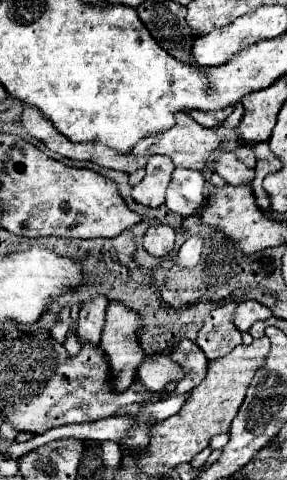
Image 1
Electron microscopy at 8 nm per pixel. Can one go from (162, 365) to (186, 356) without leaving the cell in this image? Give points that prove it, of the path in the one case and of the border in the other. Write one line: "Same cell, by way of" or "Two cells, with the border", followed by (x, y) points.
Two cells, with the border (170, 349), (172, 357), (175, 359), (175, 362), (178, 362), (178, 365), (181, 365), (182, 369), (186, 372), (185, 377), (180, 382), (177, 382)

